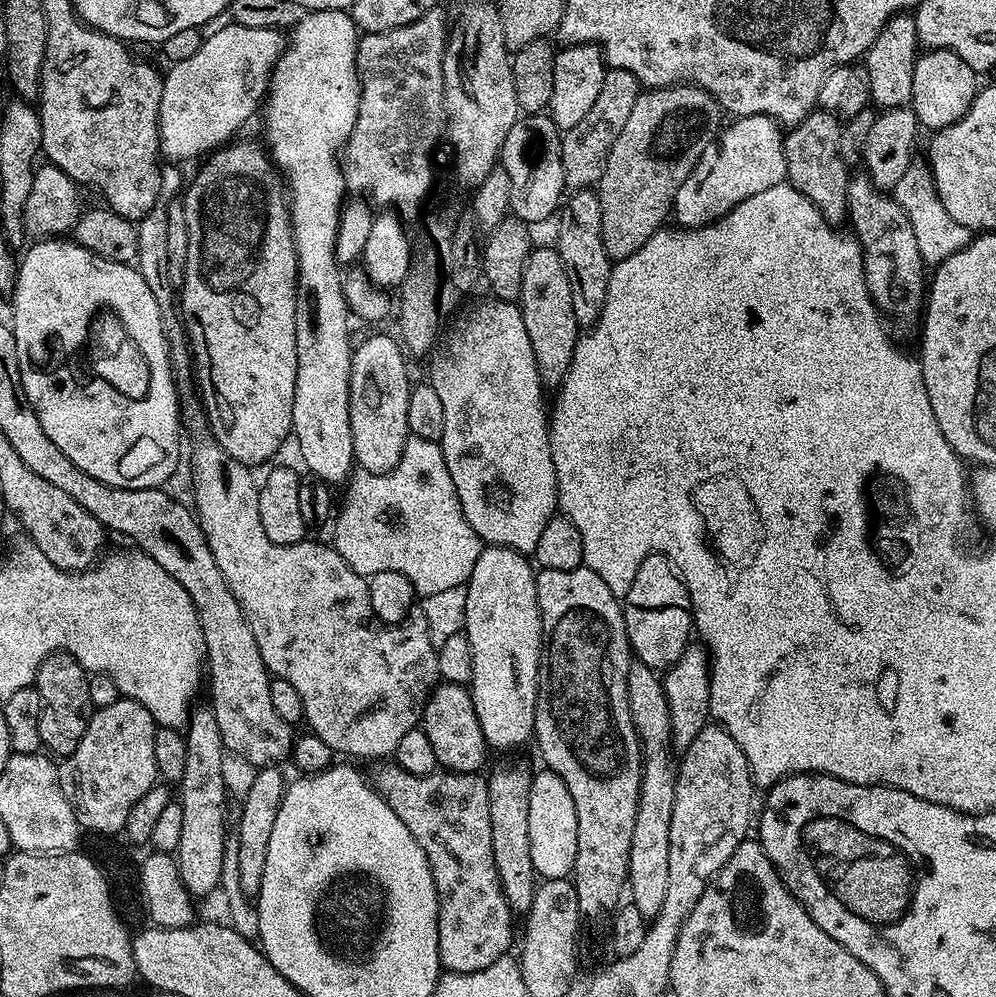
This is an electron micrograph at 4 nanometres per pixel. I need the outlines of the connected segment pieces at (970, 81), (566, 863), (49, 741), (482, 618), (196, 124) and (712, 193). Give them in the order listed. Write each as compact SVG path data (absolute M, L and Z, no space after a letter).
M933 48L917 55L914 66L914 90L911 109L925 129L939 130L957 124L970 110L978 91L978 73L957 52L948 48Z
M547 770L537 771L530 786L530 862L534 862L537 877L544 880L563 880L572 876L574 858L578 854L578 814L574 810L574 798L566 790L566 782L558 774Z
M51 652L36 672L34 687L42 698L42 745L45 749L49 748L49 753L57 752L57 757L71 754L78 742L82 742L82 734L86 734L86 726L94 711L90 702L89 675L68 652Z
M481 547L478 562L466 585L466 618L464 635L470 642L474 658L474 670L470 691L474 702L474 714L478 714L478 726L486 738L489 749L504 752L507 748L520 748L533 739L536 731L536 695L540 685L540 643L542 622L536 597L536 572L528 565L529 557L512 548Z
M234 23L226 26L226 30L218 30L218 34L204 36L201 41L193 56L178 61L164 76L160 150L172 162L203 157L227 145L255 112L257 115L268 95L272 72L286 47L286 36L281 29L253 30Z
M741 116L721 131L718 139L704 148L694 170L678 186L678 194L672 203L671 215L684 230L703 228L714 220L720 220L734 206L762 190L770 190L772 176L772 128L770 116Z

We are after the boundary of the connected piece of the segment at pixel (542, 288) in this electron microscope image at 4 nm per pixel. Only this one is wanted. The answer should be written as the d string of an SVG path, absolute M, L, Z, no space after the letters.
M533 247L522 274L518 303L526 322L526 334L530 334L530 346L534 346L534 362L538 366L541 385L548 390L559 389L576 353L578 325L574 318L574 302L570 302L570 282L555 247Z

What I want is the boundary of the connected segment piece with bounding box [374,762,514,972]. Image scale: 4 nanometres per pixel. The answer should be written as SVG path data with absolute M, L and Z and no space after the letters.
M384 762L376 772L374 787L394 814L406 822L406 830L418 838L418 846L428 859L434 874L436 893L440 899L438 910L438 954L441 965L450 972L477 972L486 970L509 951L512 944L512 919L514 913L506 902L504 891L494 866L490 850L490 814L488 813L488 782L474 772L449 772L437 770L425 776L415 776L402 770L394 762Z

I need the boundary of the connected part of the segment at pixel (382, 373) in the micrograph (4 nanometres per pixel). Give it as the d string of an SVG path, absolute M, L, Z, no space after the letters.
M372 336L355 345L350 366L350 430L354 442L354 460L359 471L386 474L398 466L404 443L410 435L406 410L412 388L408 384L405 353L395 339Z

